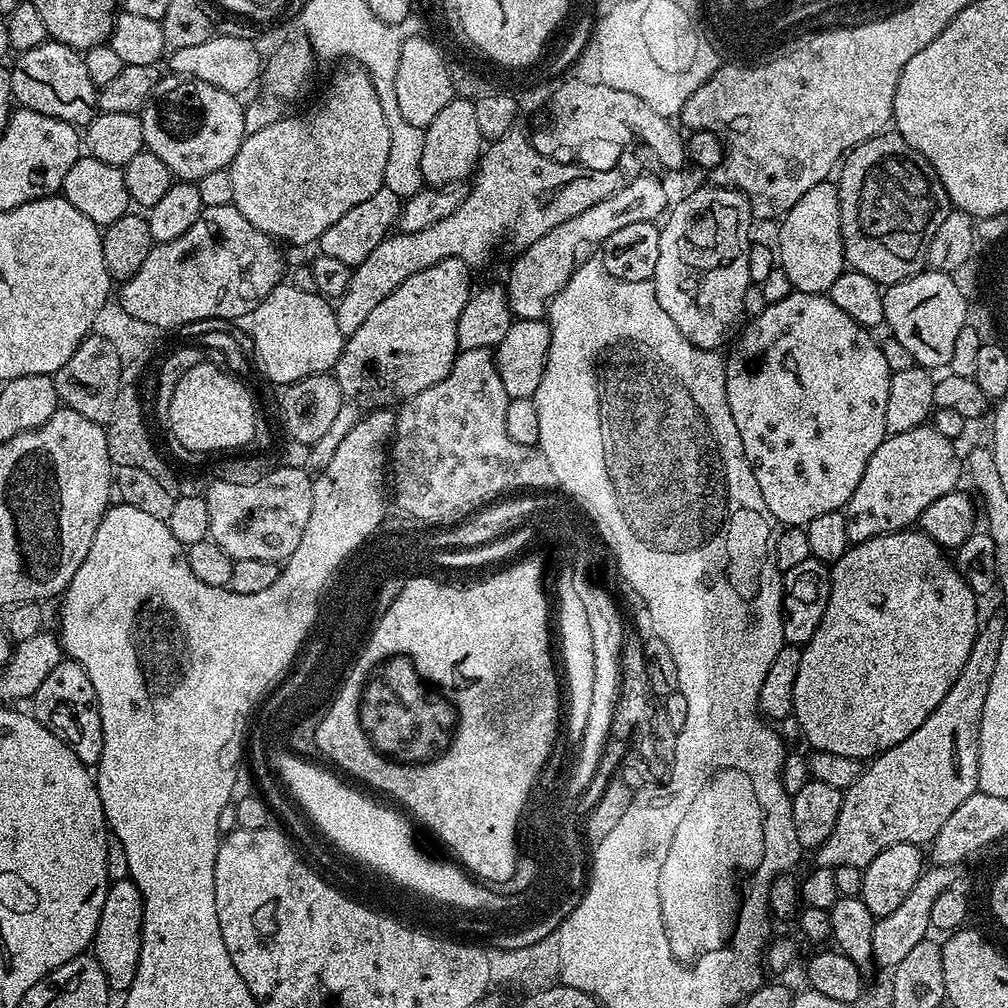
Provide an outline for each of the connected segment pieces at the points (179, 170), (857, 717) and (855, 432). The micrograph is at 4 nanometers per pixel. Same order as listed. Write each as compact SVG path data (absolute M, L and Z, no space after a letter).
M165 75L156 83L152 97L143 112L139 113L145 149L158 154L158 158L170 166L173 177L184 182L198 182L206 178L206 174L225 171L238 154L246 135L245 105L236 100L239 99L233 93L218 90L218 86L210 86L210 82L192 80L189 76Z
M905 530L902 532L887 532L861 544L852 544L838 558L836 564L831 565L832 581L830 582L830 598L826 602L826 614L822 614L822 622L818 630L814 630L814 638L803 645L798 662L798 678L794 678L794 706L792 716L800 723L804 736L817 752L842 754L842 758L854 758L861 762L875 758L880 753L890 750L890 746L898 746L902 738L910 738L922 722L946 698L946 690L954 686L954 678L962 674L962 666L966 666L966 658L970 658L970 646L974 646L976 633L980 631L981 617L976 617L976 603L978 597L970 585L964 580L964 575L956 569L955 563L946 557L945 549L938 547L924 532L919 530Z
M793 290L786 298L782 298L782 302L774 302L761 308L735 337L731 345L732 353L727 353L724 365L726 402L730 406L730 414L734 414L734 426L738 426L738 438L742 438L742 450L750 462L750 470L754 470L758 490L762 490L762 502L766 502L770 514L774 514L777 525L806 526L814 518L818 518L818 514L841 511L854 490L858 490L858 482L862 482L862 474L866 470L866 462L870 462L870 454L874 454L884 437L889 435L886 430L886 402L890 399L890 378L893 372L890 366L886 366L886 354L882 354L878 340L872 336L875 335L854 322L854 318L850 318L846 310L834 306L827 294Z

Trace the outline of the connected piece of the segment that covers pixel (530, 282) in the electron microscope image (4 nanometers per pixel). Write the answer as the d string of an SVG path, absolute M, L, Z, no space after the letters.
M653 174L635 176L622 190L610 194L610 198L602 198L590 206L590 210L582 210L574 218L554 226L550 234L542 234L538 242L523 249L520 256L512 264L506 279L508 304L512 308L513 317L517 320L544 320L548 314L550 301L566 286L572 272L579 266L581 260L589 255L588 252L603 244L610 234L631 226L634 222L659 221L669 209L670 199L660 182L661 177Z

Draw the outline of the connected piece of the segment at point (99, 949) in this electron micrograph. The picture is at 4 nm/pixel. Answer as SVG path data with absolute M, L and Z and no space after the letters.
M127 878L113 879L108 886L106 902L102 902L102 914L98 918L96 933L90 945L91 955L95 956L102 966L108 987L113 993L127 993L129 986L134 982L142 942L140 931L143 913L144 903L136 883Z

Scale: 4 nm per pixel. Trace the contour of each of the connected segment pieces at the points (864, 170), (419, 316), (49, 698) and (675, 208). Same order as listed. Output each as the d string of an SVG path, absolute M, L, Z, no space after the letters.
M885 130L847 153L839 165L838 176L839 172L840 229L845 265L851 271L866 274L866 278L874 278L881 286L897 284L925 271L930 242L950 211L946 186L942 186L934 166L930 166L910 142L902 139L899 132Z
M450 258L414 274L414 278L406 278L398 290L382 298L382 302L378 302L366 317L366 322L345 339L344 349L336 363L334 375L345 401L355 404L360 410L388 410L414 398L414 394L422 394L422 390L434 386L434 382L442 382L442 378L450 374L458 355L458 314L462 314L468 297L474 291L471 275L468 265L458 258Z
M65 658L58 666L54 666L54 671L42 681L42 686L38 686L38 690L30 698L31 704L31 715L35 716L38 722L42 722L46 730L62 738L62 742L66 742L66 746L70 746L70 750L78 754L83 764L95 766L100 761L102 718L98 710L94 682L90 682L90 674L86 674L86 670L77 660Z
M705 187L671 205L660 229L658 267L654 269L651 281L662 310L670 314L674 326L682 330L684 337L699 348L720 350L724 343L727 345L737 335L746 316L744 299L750 283L748 227L754 224L754 217L748 205L748 197L735 188Z

